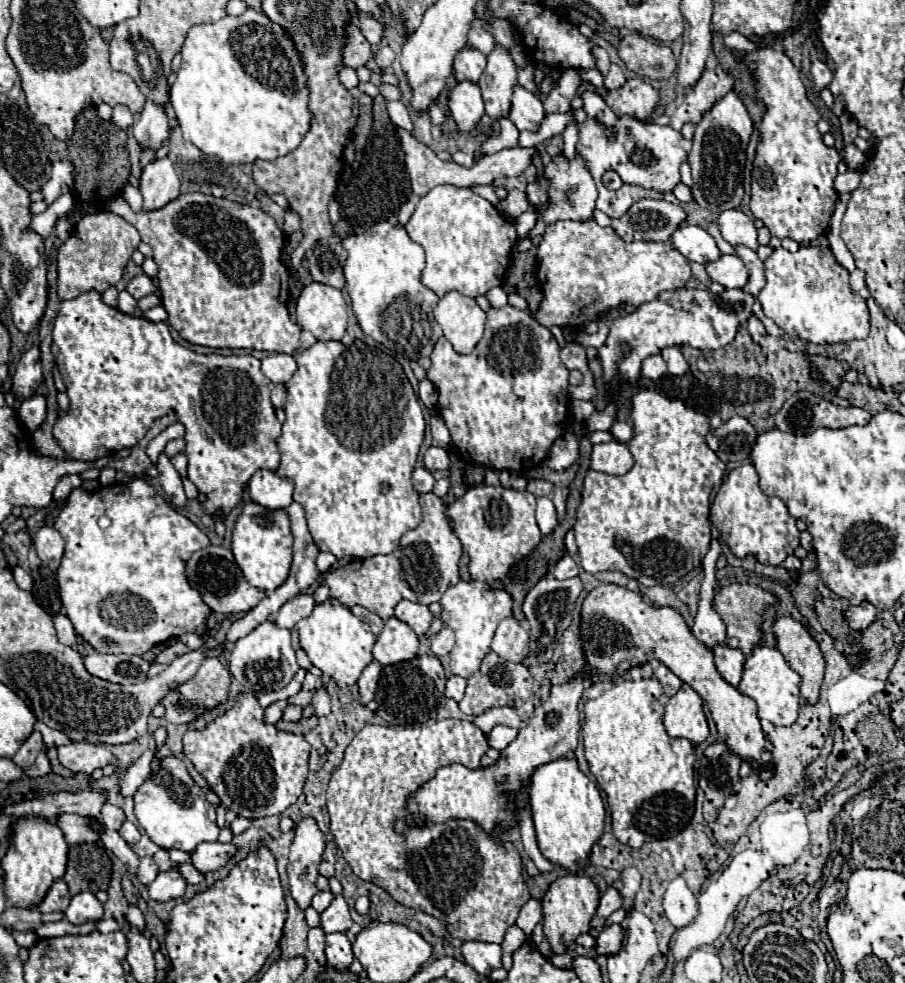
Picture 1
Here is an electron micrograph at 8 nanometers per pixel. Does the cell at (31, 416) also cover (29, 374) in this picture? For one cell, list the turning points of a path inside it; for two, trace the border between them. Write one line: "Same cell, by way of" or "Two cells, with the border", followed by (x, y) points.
Two cells, with the border (21, 400), (29, 398), (30, 396), (33, 396), (35, 393), (39, 391)

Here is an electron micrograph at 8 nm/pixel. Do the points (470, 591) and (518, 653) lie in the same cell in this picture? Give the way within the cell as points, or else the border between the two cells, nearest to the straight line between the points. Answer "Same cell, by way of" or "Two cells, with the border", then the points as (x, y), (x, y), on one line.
Two cells, with the border (491, 651), (491, 643), (496, 628), (500, 625), (500, 622), (504, 620), (504, 618), (513, 617)

